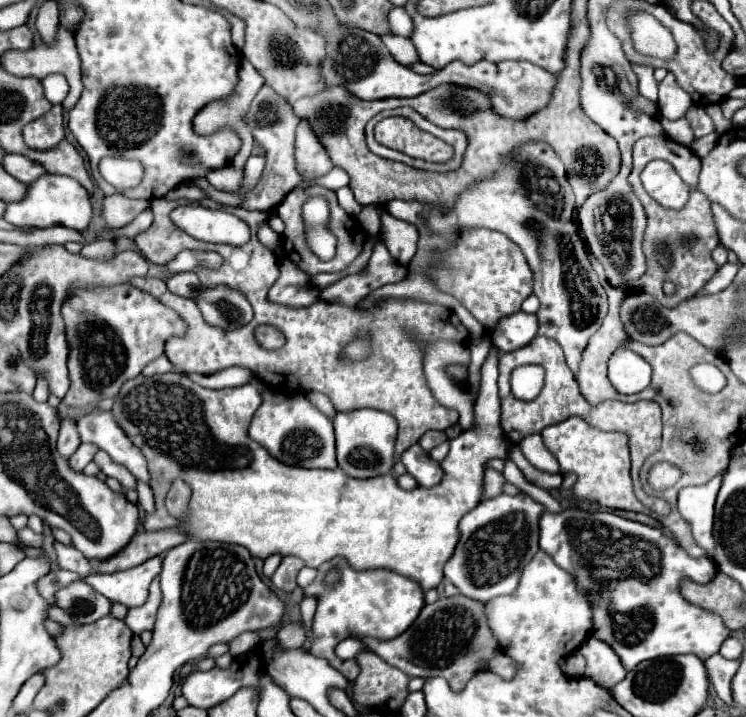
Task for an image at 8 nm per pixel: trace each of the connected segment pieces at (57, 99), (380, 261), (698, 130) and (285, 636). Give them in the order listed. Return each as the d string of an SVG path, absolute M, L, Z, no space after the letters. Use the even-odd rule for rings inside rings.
M50 74L40 80L44 86L44 94L52 104L62 104L62 100L68 94L68 82L62 74Z
M378 240L374 248L376 250L374 250L366 270L360 272L360 274L354 274L354 276L346 276L346 278L338 280L336 284L330 284L330 286L322 288L322 292L320 292L322 300L354 306L362 298L366 298L366 294L378 290L380 286L404 280L408 276L408 268L400 266L390 256L390 252L386 250L382 240Z
M692 106L692 108L686 112L684 118L688 120L688 124L690 124L690 128L694 130L694 136L696 136L696 138L714 132L714 124L712 124L710 116L706 114L706 110L704 110L702 106Z
M290 622L284 624L278 630L278 642L282 644L282 648L300 648L306 642L306 630L300 622Z

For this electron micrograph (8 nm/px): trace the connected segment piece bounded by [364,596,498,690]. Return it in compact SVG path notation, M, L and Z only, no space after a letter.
M466 596L438 598L434 604L422 608L414 624L394 640L364 640L364 644L376 652L390 666L400 668L408 676L444 676L452 690L462 690L466 682L478 672L482 660L490 660L498 652L498 644L482 616L482 604L468 600Z

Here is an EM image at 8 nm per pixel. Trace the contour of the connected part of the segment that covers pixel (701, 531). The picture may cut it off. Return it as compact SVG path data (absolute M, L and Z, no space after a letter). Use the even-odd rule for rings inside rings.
M726 470L718 472L708 484L682 488L678 494L678 512L690 524L696 544L704 548L710 558L714 558L714 548L716 548L716 542L712 538L714 502L724 474Z

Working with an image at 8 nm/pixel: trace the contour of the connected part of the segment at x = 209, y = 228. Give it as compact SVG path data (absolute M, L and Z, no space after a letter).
M184 204L172 210L170 218L186 234L204 242L242 246L250 240L248 224L224 210L212 210L198 204Z

